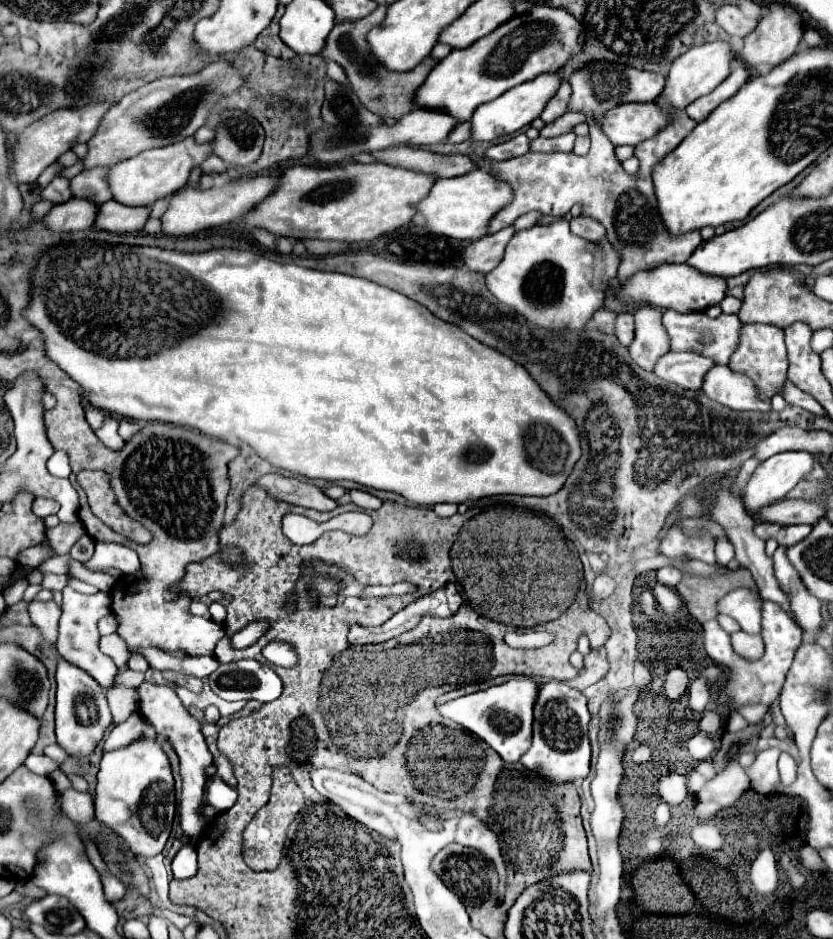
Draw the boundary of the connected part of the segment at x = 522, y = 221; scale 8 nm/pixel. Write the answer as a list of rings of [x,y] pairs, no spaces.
[[[528,212],[528,214],[524,214],[524,216],[520,216],[512,226],[516,226],[516,230],[526,230],[526,228],[532,228],[532,226],[536,226],[538,224],[538,218],[540,218],[542,214],[540,212]]]

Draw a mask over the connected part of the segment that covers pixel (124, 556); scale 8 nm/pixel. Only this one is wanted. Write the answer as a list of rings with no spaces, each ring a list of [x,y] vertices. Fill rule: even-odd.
[[[96,542],[96,554],[92,556],[92,560],[86,562],[86,566],[92,570],[102,570],[112,566],[122,571],[122,574],[128,575],[136,573],[140,568],[140,562],[138,562],[138,554],[124,544]]]

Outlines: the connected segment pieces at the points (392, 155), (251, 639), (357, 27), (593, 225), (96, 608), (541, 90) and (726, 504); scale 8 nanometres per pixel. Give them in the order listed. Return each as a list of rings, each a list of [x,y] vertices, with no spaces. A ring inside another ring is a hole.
[[[396,146],[390,150],[376,152],[374,158],[378,158],[384,164],[400,166],[400,168],[422,172],[422,174],[432,174],[438,178],[464,176],[478,168],[472,158],[462,156],[462,154],[440,156],[440,154],[420,150],[420,148],[410,148],[410,146]]]
[[[256,620],[256,622],[250,622],[248,626],[244,626],[240,632],[236,632],[234,636],[230,636],[230,642],[232,642],[232,648],[242,648],[240,644],[244,644],[244,648],[248,648],[250,644],[254,644],[264,632],[268,630],[268,620]]]
[[[380,6],[368,18],[362,18],[360,22],[338,22],[338,24],[334,24],[332,32],[326,38],[326,46],[322,50],[322,56],[338,62],[344,68],[352,90],[358,94],[358,98],[364,102],[364,106],[368,106],[370,112],[398,120],[400,116],[414,110],[412,94],[424,82],[424,78],[428,76],[428,72],[432,70],[432,66],[436,62],[426,58],[424,62],[420,62],[410,72],[388,72],[384,66],[380,66],[378,60],[370,54],[370,48],[366,44],[366,32],[372,26],[378,26],[382,22],[384,14],[386,14],[386,6]],[[368,54],[370,54],[370,64],[368,64]]]
[[[588,216],[572,218],[570,230],[572,230],[572,234],[588,238],[588,240],[600,240],[606,234],[606,230],[600,226],[600,222],[596,222],[594,218],[588,218]]]
[[[64,588],[64,602],[62,602],[62,616],[60,616],[60,636],[58,636],[58,644],[56,650],[60,652],[60,656],[64,660],[68,660],[70,664],[86,670],[102,688],[112,688],[112,678],[116,674],[116,666],[112,662],[110,656],[102,654],[98,648],[98,628],[96,622],[98,618],[102,618],[104,614],[110,613],[112,604],[109,593],[98,592],[93,595],[80,594],[72,588]]]
[[[556,72],[540,74],[534,80],[528,80],[524,84],[514,86],[512,90],[508,90],[502,96],[490,100],[488,104],[478,106],[474,116],[472,116],[470,140],[472,142],[492,142],[492,140],[496,140],[500,136],[508,136],[508,134],[516,132],[516,130],[520,130],[522,126],[528,126],[534,118],[540,116],[540,112],[544,110],[546,102],[554,96],[558,86],[560,86],[560,74],[556,74]]]
[[[718,490],[716,498],[714,498],[714,512],[712,514],[714,514],[714,520],[720,526],[724,526],[730,542],[734,544],[734,548],[736,548],[734,558],[740,562],[740,566],[746,566],[752,572],[752,578],[754,578],[754,582],[758,586],[760,597],[763,600],[778,604],[788,615],[794,618],[792,608],[788,606],[788,596],[784,594],[784,590],[780,590],[780,584],[776,582],[776,576],[774,576],[774,570],[772,570],[772,558],[764,552],[764,540],[754,534],[754,520],[748,518],[748,514],[746,514],[746,510],[742,506],[742,500],[732,496],[728,490]]]

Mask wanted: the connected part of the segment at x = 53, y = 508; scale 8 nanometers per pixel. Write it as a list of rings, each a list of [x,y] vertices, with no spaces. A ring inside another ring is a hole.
[[[35,498],[32,505],[33,513],[44,519],[47,516],[56,514],[60,509],[59,503],[52,499]]]

